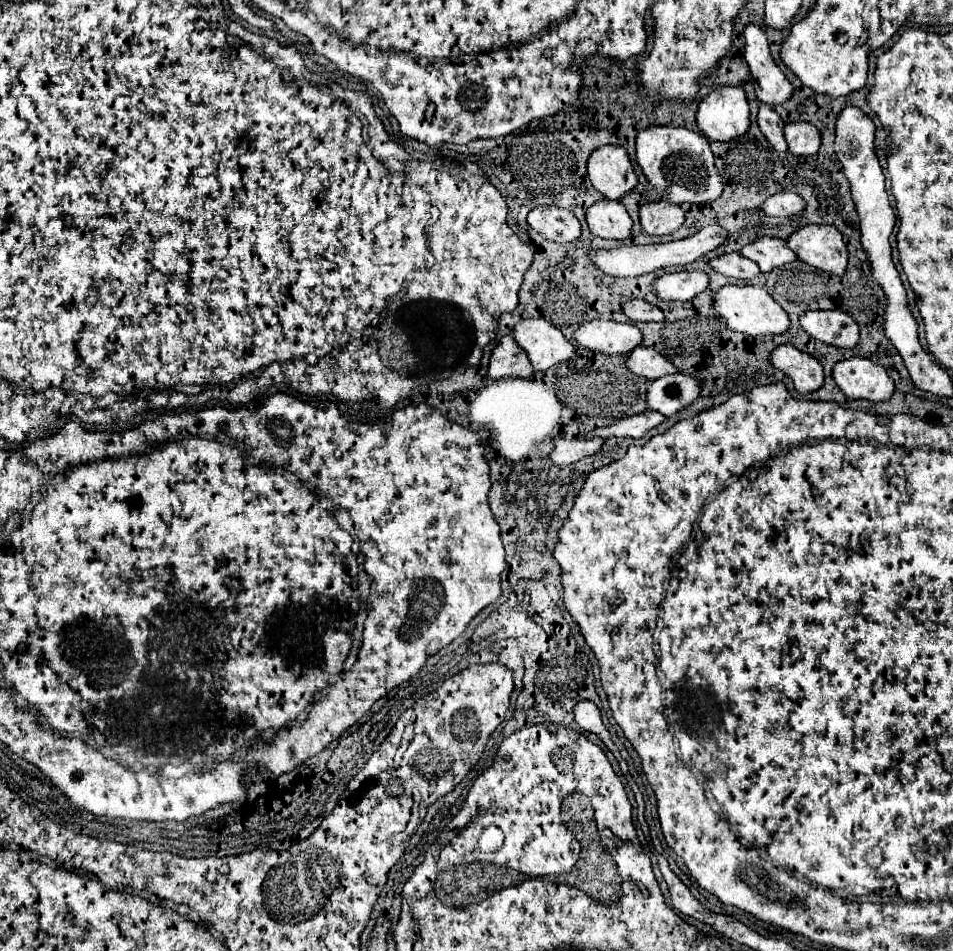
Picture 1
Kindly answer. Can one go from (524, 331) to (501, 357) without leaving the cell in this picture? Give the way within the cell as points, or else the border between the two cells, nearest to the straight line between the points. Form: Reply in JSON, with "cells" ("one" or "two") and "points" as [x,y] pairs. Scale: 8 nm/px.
{"cells":"two","points":[[512,335],[517,345],[527,354],[534,372]]}

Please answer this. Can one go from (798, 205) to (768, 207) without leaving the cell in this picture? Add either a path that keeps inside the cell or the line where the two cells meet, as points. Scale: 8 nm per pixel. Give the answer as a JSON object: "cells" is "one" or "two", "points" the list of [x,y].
{"cells":"one","points":[[778,202]]}

